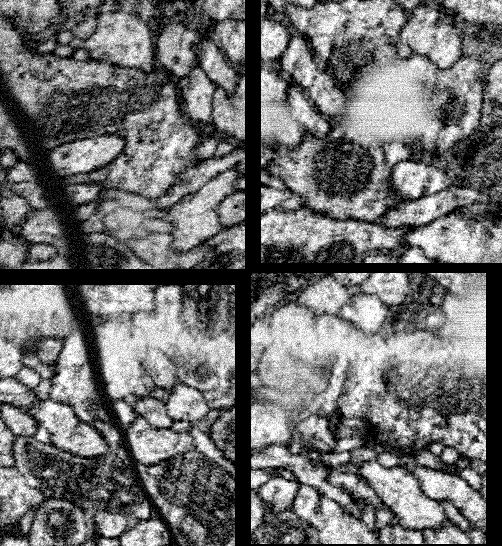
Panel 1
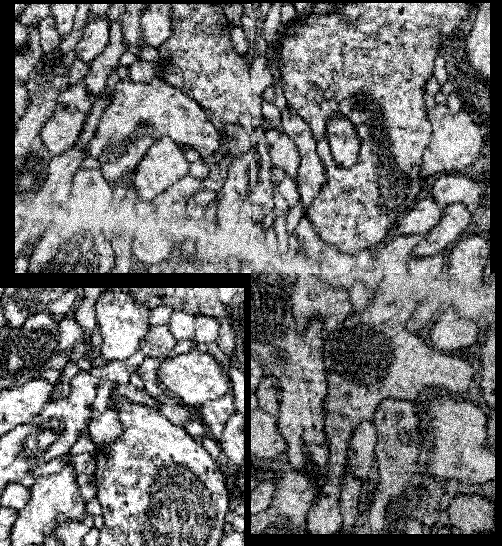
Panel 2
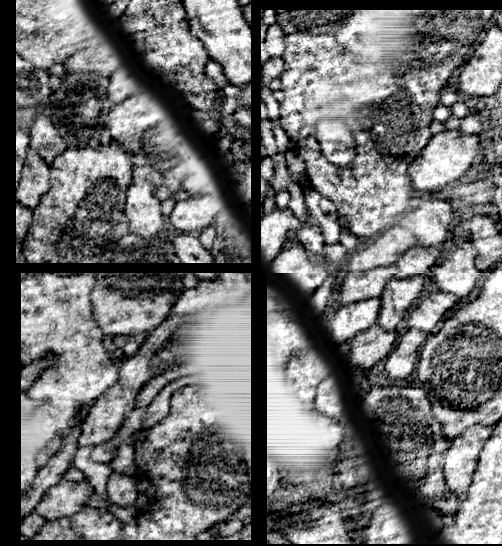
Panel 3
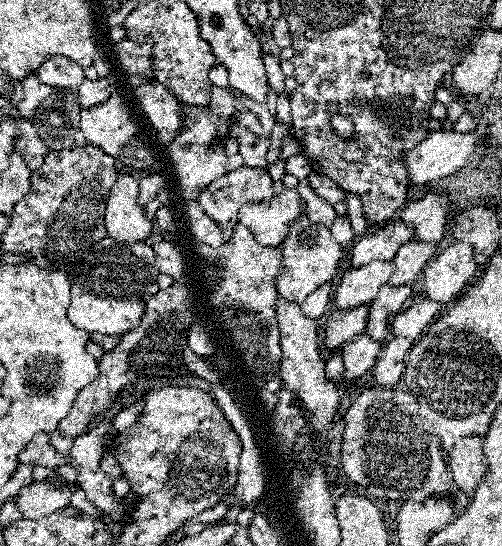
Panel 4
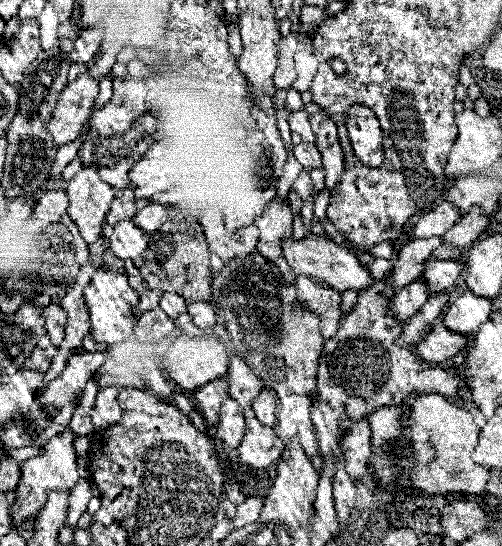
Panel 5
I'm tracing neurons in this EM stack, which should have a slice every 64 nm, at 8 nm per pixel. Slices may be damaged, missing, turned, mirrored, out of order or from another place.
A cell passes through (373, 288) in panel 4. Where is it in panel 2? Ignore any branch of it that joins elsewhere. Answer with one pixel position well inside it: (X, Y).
(392, 264)

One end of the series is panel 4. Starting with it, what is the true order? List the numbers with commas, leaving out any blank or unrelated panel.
4, 3, 1, 5, 2

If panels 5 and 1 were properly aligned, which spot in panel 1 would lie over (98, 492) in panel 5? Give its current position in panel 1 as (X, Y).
(436, 448)

